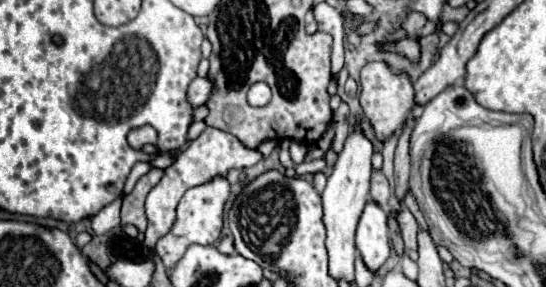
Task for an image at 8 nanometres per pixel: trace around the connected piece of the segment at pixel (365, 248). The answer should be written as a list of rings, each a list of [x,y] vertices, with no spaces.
[[[373,199],[367,201],[359,225],[357,225],[357,249],[365,259],[365,265],[375,271],[379,269],[385,259],[389,257],[389,227],[387,227],[387,211],[375,203]]]

